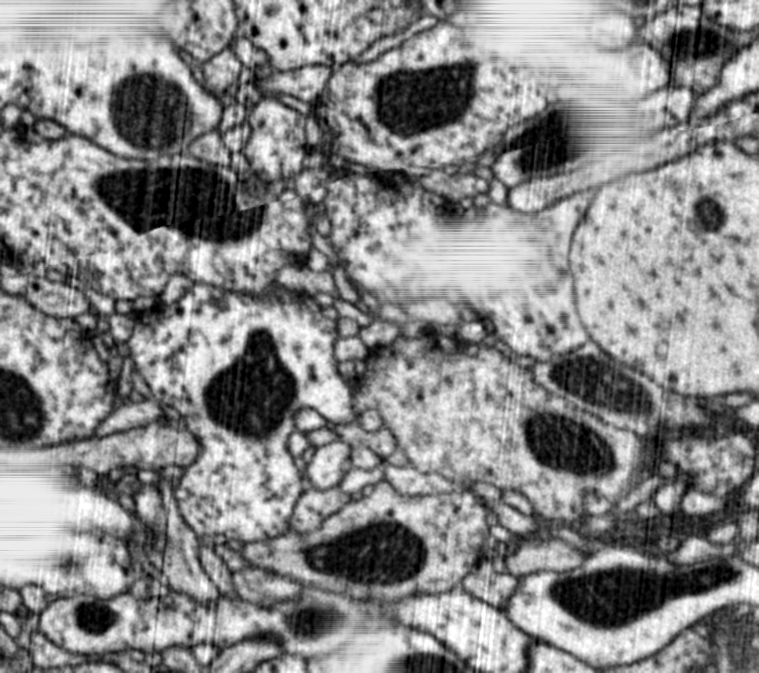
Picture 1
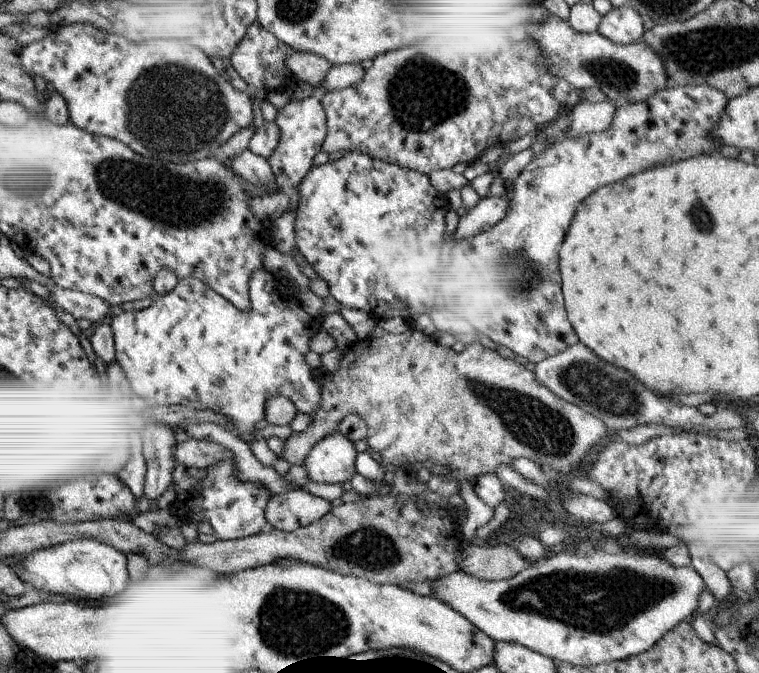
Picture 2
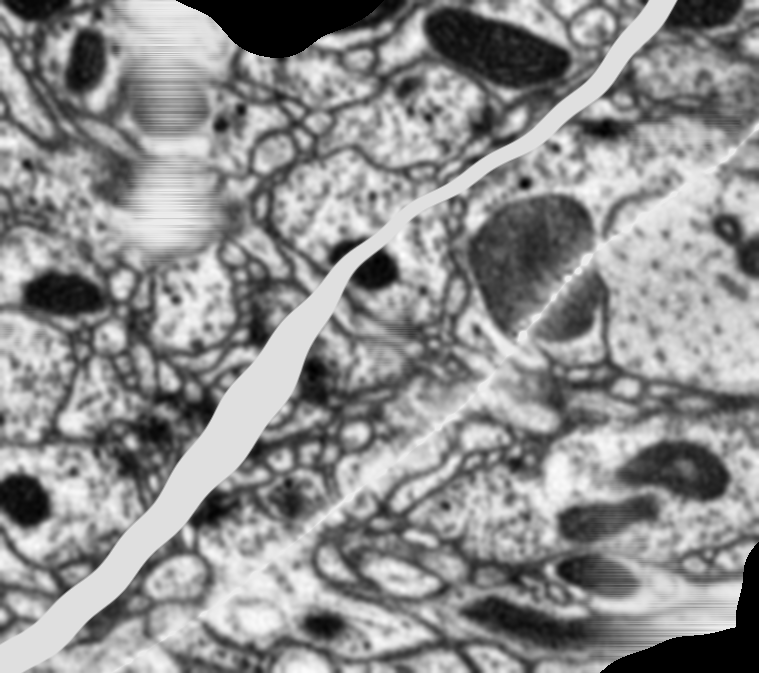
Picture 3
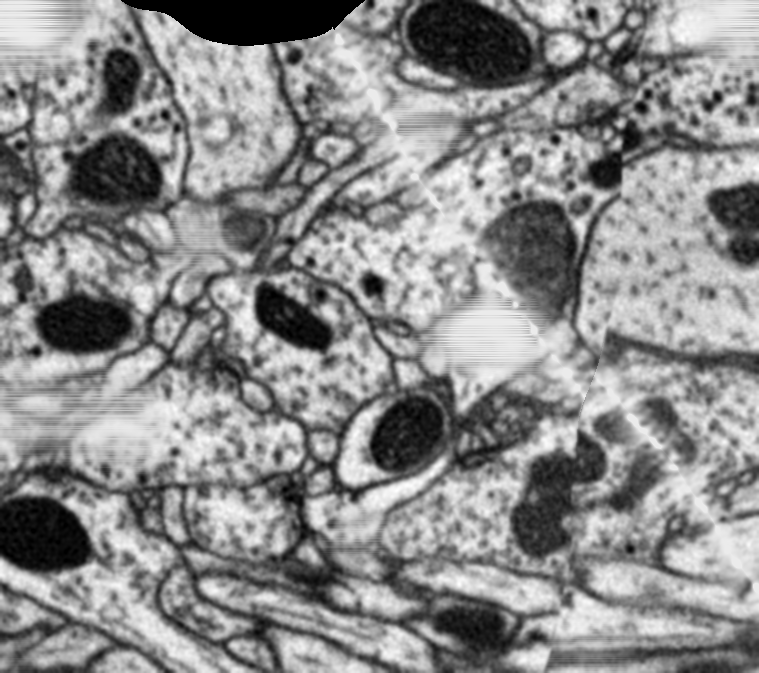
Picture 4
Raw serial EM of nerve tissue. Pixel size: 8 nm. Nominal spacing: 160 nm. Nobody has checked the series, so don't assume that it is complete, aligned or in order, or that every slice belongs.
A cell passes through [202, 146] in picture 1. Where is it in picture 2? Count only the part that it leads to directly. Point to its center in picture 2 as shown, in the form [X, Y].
[250, 169]

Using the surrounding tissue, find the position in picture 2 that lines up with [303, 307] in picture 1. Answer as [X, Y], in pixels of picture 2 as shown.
[288, 310]

